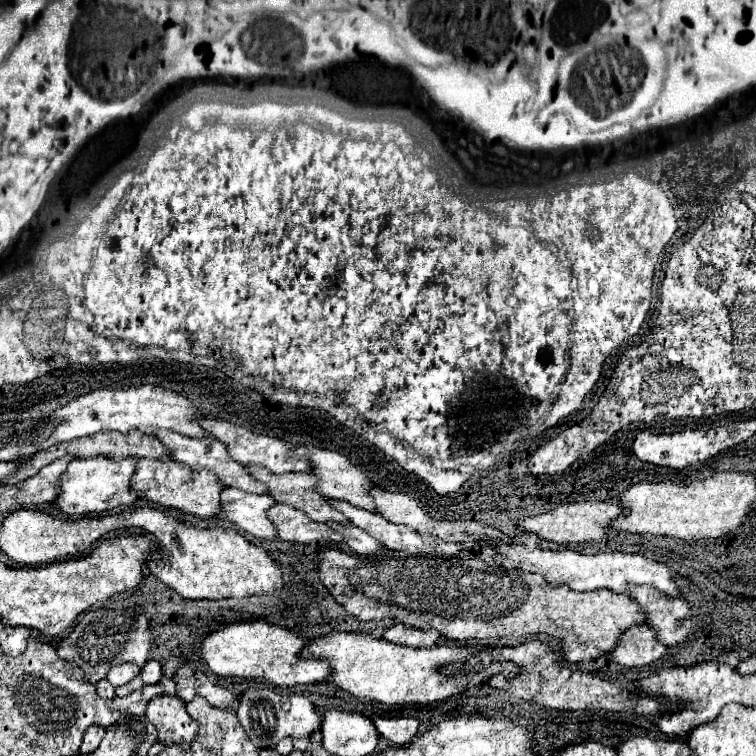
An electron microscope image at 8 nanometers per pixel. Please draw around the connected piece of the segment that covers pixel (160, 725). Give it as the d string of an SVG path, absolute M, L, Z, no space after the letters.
M158 696L148 702L146 716L158 728L158 740L164 744L190 746L196 734L196 720L186 712L186 704L176 696Z

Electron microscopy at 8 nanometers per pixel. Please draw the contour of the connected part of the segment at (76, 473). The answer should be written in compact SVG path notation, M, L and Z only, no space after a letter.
M94 456L94 458L78 458L70 462L66 474L60 480L60 496L56 504L70 516L82 514L100 514L104 510L112 510L118 506L132 506L138 500L138 494L130 488L130 478L136 470L140 458L128 456L124 460L112 460L108 456Z

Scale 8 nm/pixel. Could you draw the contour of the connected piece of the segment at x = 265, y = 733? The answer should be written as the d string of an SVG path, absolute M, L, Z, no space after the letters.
M248 688L240 696L238 718L258 748L274 748L278 740L286 736L310 736L314 730L320 728L320 716L314 712L314 706L308 698L298 694L276 694L270 688Z

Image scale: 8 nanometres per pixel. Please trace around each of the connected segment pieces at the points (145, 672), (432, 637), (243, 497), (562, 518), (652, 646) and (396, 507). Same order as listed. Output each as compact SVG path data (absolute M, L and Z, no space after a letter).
M150 660L144 664L142 672L140 672L140 678L144 684L158 684L158 680L162 678L162 668L160 668L160 662L156 660Z
M396 622L394 626L384 630L384 638L388 642L410 646L410 648L430 648L436 644L438 636L440 634L436 630L416 630L416 628L408 628L400 622Z
M224 488L222 492L222 512L218 518L232 522L240 530L252 536L274 540L278 536L276 526L268 518L268 510L274 506L272 496L252 494L238 488Z
M576 502L576 504L560 504L546 514L538 514L520 522L522 530L534 532L544 540L552 540L556 544L570 544L570 542L596 542L608 536L610 522L624 512L620 504L612 502Z
M640 626L640 628L632 628L632 632L628 632L628 636L624 636L622 644L618 644L618 648L614 648L614 652L610 652L610 658L614 658L614 662L628 666L628 668L636 668L636 666L648 666L660 658L664 658L666 654L666 646L660 644L660 640L656 638L656 630L650 626Z
M378 486L376 489L370 490L370 494L374 498L378 513L384 514L386 520L390 520L394 524L406 524L420 534L432 534L440 536L442 540L452 542L450 522L448 520L434 522L432 514L428 514L422 506L418 506L418 502L414 498L410 498L408 494L386 492Z

